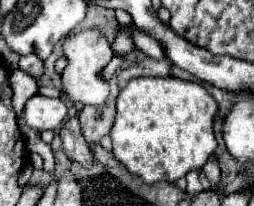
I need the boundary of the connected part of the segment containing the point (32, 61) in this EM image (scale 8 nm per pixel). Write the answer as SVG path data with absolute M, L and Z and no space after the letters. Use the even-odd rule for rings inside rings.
M35 53L21 57L19 63L17 63L17 67L19 67L21 71L29 73L33 79L43 77L43 73L45 73L45 63L43 63L43 59L41 59L39 55L35 55Z

